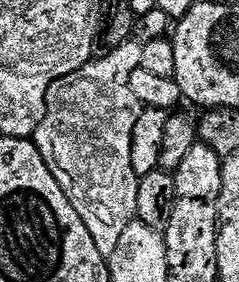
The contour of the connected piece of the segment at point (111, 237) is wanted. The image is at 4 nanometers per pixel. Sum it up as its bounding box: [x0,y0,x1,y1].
[34,39,143,258]

